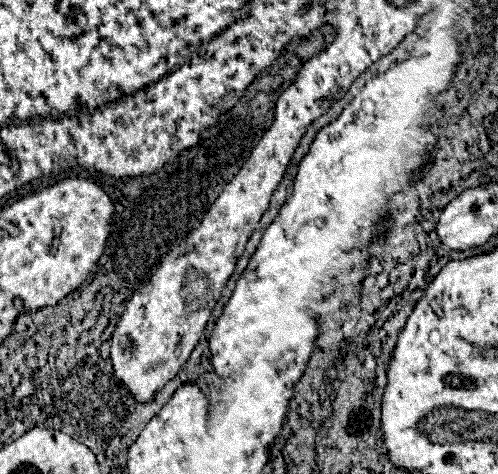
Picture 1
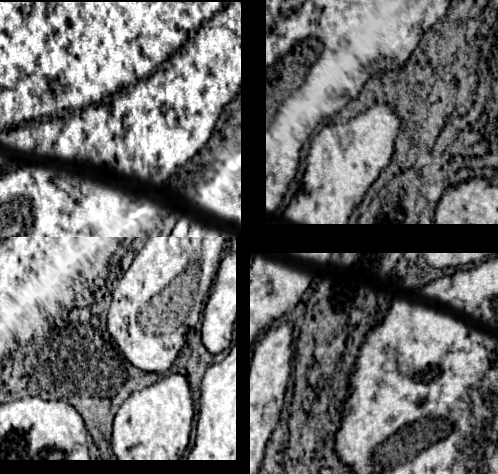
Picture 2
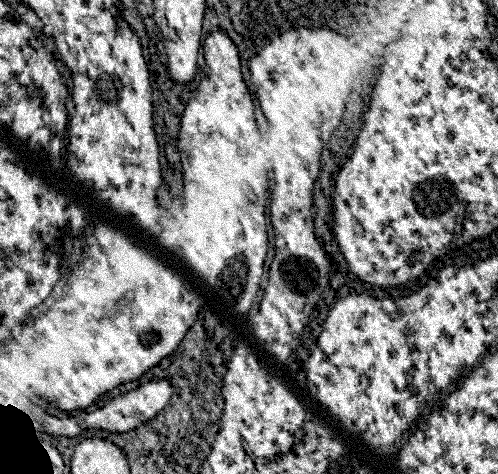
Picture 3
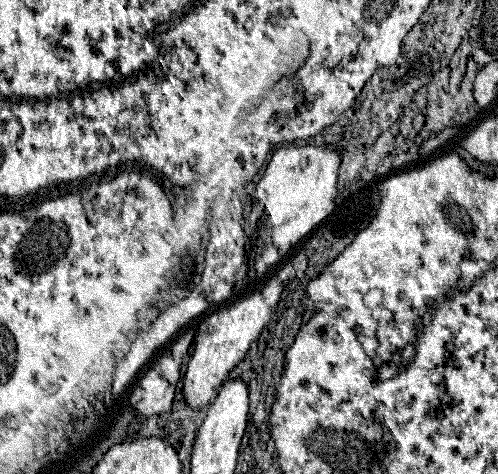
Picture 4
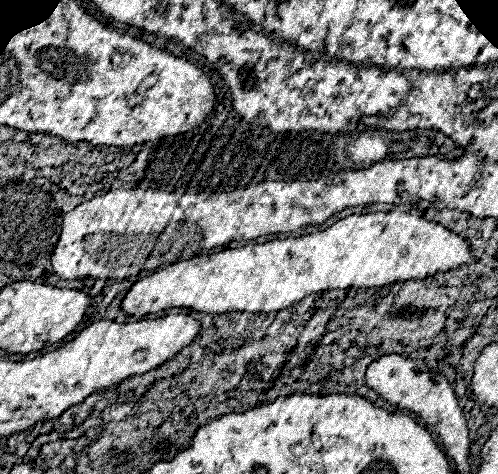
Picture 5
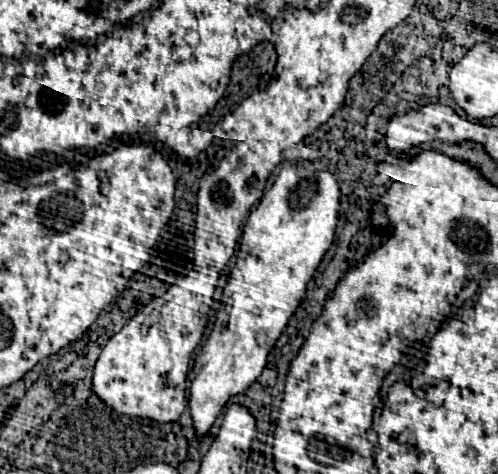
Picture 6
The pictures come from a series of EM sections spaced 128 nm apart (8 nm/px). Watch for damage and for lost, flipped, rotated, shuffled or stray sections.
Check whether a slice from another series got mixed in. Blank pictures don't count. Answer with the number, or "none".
none

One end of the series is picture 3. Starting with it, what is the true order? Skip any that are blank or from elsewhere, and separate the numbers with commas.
3, 6, 4, 2, 5, 1

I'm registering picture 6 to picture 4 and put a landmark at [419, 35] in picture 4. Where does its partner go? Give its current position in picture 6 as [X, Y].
[398, 40]

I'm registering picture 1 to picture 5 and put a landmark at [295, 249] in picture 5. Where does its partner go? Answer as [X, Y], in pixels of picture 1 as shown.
[285, 221]

